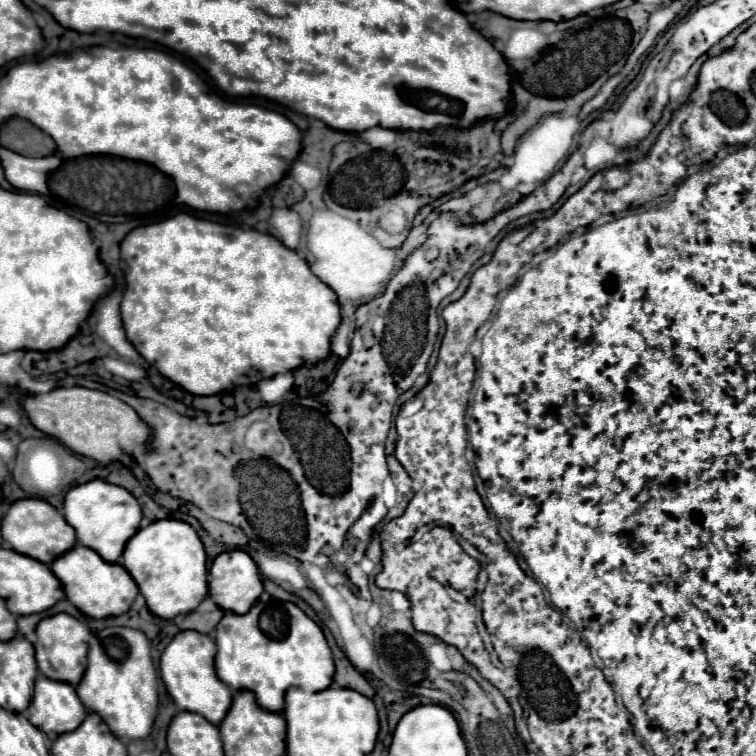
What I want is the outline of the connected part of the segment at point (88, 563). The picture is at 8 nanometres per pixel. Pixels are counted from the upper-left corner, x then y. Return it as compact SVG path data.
M75 545L65 555L57 557L49 567L57 575L57 579L61 579L67 599L83 615L87 615L91 619L119 617L119 615L127 613L139 593L137 583L119 563L107 563L93 549L83 547L83 545Z

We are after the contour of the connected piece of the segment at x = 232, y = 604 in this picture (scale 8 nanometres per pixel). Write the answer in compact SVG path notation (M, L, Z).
M231 549L221 553L213 561L209 569L209 595L223 611L233 611L237 615L243 615L245 611L249 611L249 607L253 607L253 603L261 597L261 593L263 593L261 575L257 571L255 561L245 551Z

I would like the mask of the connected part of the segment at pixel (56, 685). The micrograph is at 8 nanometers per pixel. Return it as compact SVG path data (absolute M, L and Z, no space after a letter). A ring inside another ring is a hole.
M39 675L33 701L25 715L53 741L57 735L75 731L81 725L81 719L85 719L87 709L79 701L73 685Z

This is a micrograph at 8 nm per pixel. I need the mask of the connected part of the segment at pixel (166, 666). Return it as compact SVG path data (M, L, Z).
M183 631L173 637L173 641L165 647L161 655L161 677L163 683L173 697L175 705L181 711L197 711L209 723L219 725L221 719L225 719L225 711L229 711L229 703L233 699L231 689L217 677L213 659L215 659L215 643L209 635L197 633L197 631Z

